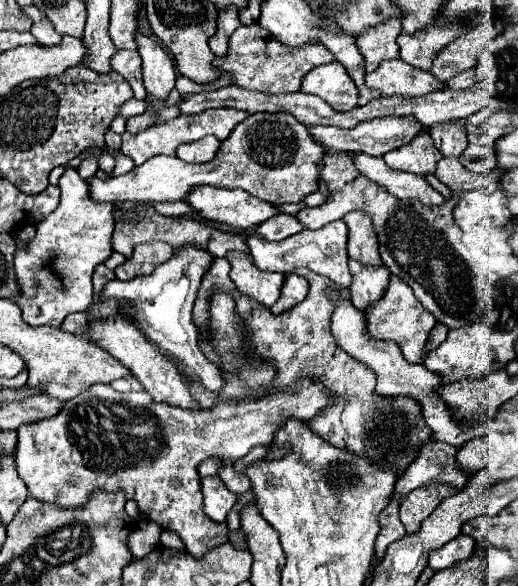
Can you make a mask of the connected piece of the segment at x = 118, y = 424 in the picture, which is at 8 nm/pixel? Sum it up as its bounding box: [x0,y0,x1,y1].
[17,380,329,558]

